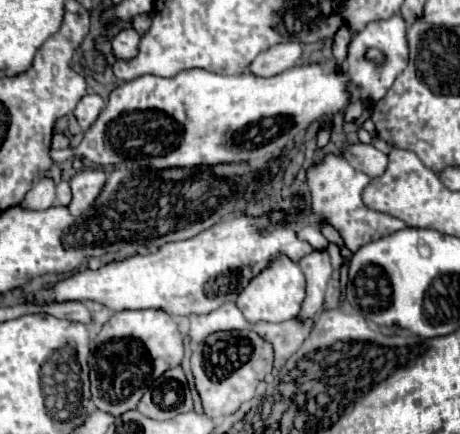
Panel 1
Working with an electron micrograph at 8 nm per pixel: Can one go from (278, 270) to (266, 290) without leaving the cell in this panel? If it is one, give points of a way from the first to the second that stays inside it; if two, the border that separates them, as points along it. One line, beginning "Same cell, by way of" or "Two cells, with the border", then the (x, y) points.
Same cell, by way of (274, 290)

